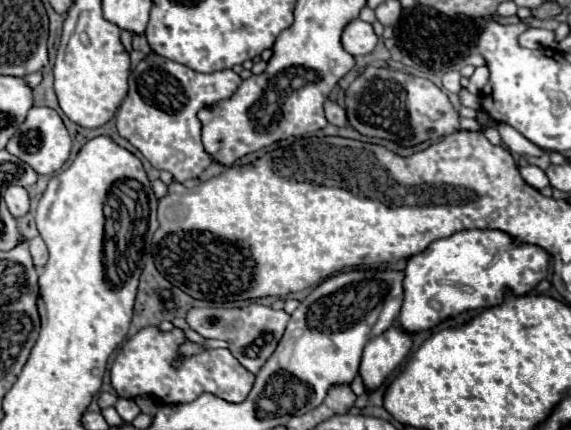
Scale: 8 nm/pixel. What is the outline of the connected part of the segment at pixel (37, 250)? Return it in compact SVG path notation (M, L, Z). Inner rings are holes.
M34 237L28 241L30 245L30 255L34 259L34 265L36 267L44 267L46 261L48 261L48 249L46 249L46 243L42 237Z

